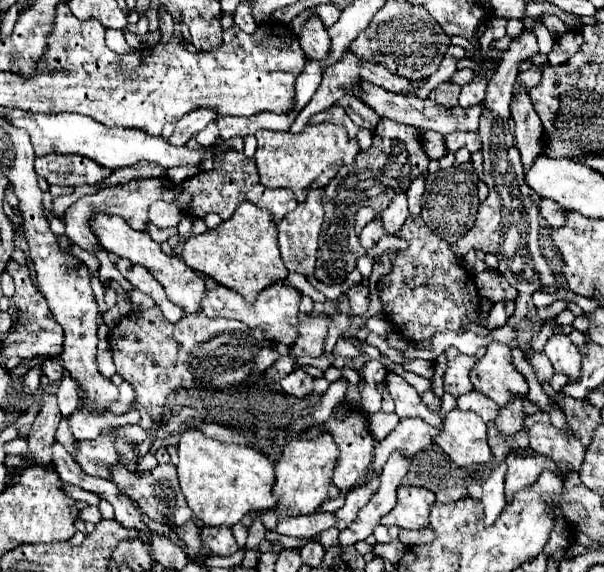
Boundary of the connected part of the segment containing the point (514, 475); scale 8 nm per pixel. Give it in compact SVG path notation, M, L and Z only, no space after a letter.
M534 452L508 454L506 456L506 500L510 500L518 490L532 486L544 470L558 472L558 466L548 456L538 456Z

